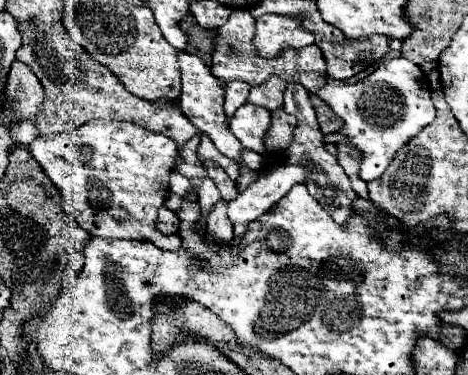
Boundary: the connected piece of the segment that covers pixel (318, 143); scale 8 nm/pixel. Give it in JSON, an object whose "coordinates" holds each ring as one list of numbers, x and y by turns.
{"coordinates":[[295,81,287,83,283,109,297,119,297,127,293,131,293,141,285,151,287,163,299,163,299,165,305,167,305,185,307,185,309,193,329,211,329,215,335,219,335,223,345,223,353,213,351,211,351,201,355,199,355,191,351,189,349,177,343,173,343,169,337,163,337,159,325,149,323,133,319,129,315,109,313,109,313,105,309,101,307,89,301,83,295,83]]}

